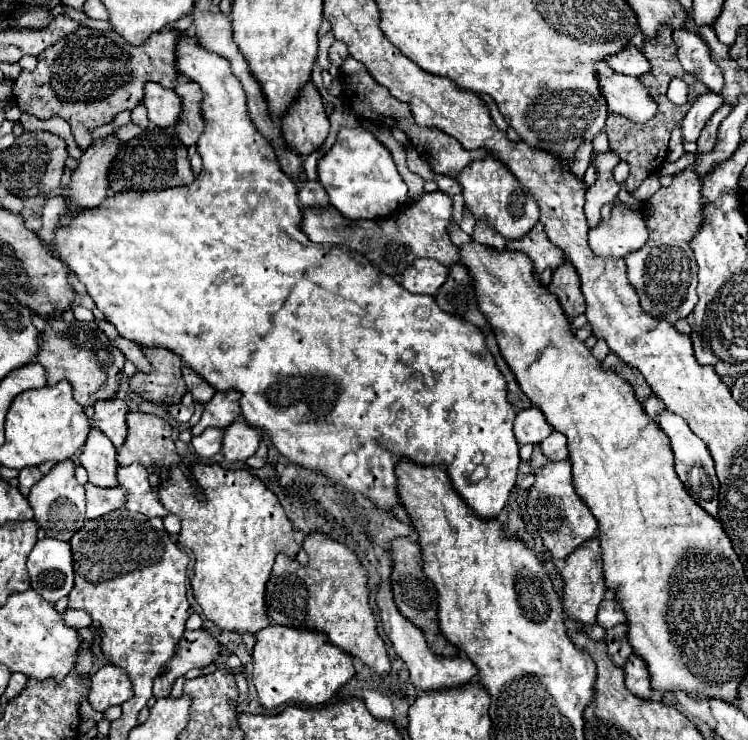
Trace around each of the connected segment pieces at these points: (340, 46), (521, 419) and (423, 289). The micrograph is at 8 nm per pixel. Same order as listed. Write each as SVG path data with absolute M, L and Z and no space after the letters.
M335 40L335 42L331 44L331 48L329 48L329 58L331 58L331 64L339 68L347 56L349 56L347 46L345 46L343 42L337 42L337 40Z
M531 406L517 414L517 418L513 422L513 432L515 432L515 438L519 444L539 444L553 432L553 428L547 424L547 420L539 412L539 408Z
M425 258L417 260L417 264L413 264L413 268L405 272L405 276L401 276L401 284L413 294L435 296L437 288L441 288L447 278L449 278L449 268L445 264Z

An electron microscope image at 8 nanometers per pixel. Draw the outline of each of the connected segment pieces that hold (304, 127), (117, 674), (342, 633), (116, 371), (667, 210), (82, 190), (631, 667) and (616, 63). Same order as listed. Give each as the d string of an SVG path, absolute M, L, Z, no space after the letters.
M313 82L299 92L297 102L285 114L281 126L287 146L301 158L307 158L321 148L329 134L329 118Z
M107 664L95 672L91 680L91 694L87 700L99 712L105 712L109 706L123 704L133 696L131 680L119 666Z
M323 534L307 536L303 540L303 548L309 556L307 566L291 562L285 554L275 560L267 592L269 618L273 624L321 632L343 652L361 658L361 662L377 676L387 676L391 672L391 660L387 656L385 642L377 634L377 622L369 606L367 570L359 564L353 550Z
M55 316L47 320L39 362L47 368L49 386L57 384L63 378L69 380L77 404L87 408L93 406L97 400L109 400L117 394L123 378L125 356L97 328L97 322L77 322L75 326L69 326L59 316Z
M693 166L679 172L673 182L657 190L645 204L645 222L649 228L649 240L633 256L625 258L627 280L635 288L641 308L653 316L675 324L689 316L697 304L697 262L691 250L691 240L701 228L701 186Z
M111 132L109 136L95 140L83 152L65 192L71 208L93 208L105 200L109 190L109 168L121 146L123 142Z
M633 654L623 670L625 670L625 686L631 694L635 694L641 700L655 700L655 692L651 690L649 684L647 666L639 656Z
M629 44L627 48L623 48L623 52L619 52L617 56L611 56L607 60L607 64L615 72L627 74L627 76L643 76L643 74L651 72L651 64L643 56L643 52L639 52L633 44Z

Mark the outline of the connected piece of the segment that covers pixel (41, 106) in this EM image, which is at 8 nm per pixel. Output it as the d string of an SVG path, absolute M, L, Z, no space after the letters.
M79 28L77 32L69 34L65 40L59 40L53 44L53 48L47 48L37 60L37 68L33 72L23 70L15 78L13 86L13 98L17 100L19 108L41 118L49 120L53 116L61 116L75 136L77 146L83 150L91 144L91 132L99 128L101 124L113 122L113 118L123 110L133 110L143 100L143 88L147 82L157 82L163 88L175 88L179 72L177 72L177 42L185 38L185 32L179 30L161 30L141 46L133 46L125 42L117 32L101 32L91 28Z

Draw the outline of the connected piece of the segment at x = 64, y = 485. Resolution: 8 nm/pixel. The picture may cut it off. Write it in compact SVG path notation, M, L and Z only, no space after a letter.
M63 460L53 466L53 470L43 476L29 494L29 504L35 512L35 520L41 528L45 528L49 538L71 540L75 532L85 524L85 488L75 480L75 464L73 460Z

